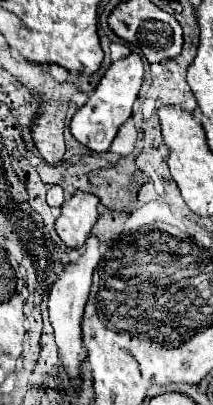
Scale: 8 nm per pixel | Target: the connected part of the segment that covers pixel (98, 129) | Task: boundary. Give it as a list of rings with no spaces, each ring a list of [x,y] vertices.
[[[130,54],[118,62],[112,62],[108,72],[102,76],[96,90],[90,94],[88,102],[72,116],[70,132],[72,136],[92,152],[108,152],[118,128],[130,118],[132,104],[138,98],[138,90],[144,80],[144,64],[138,54]]]

